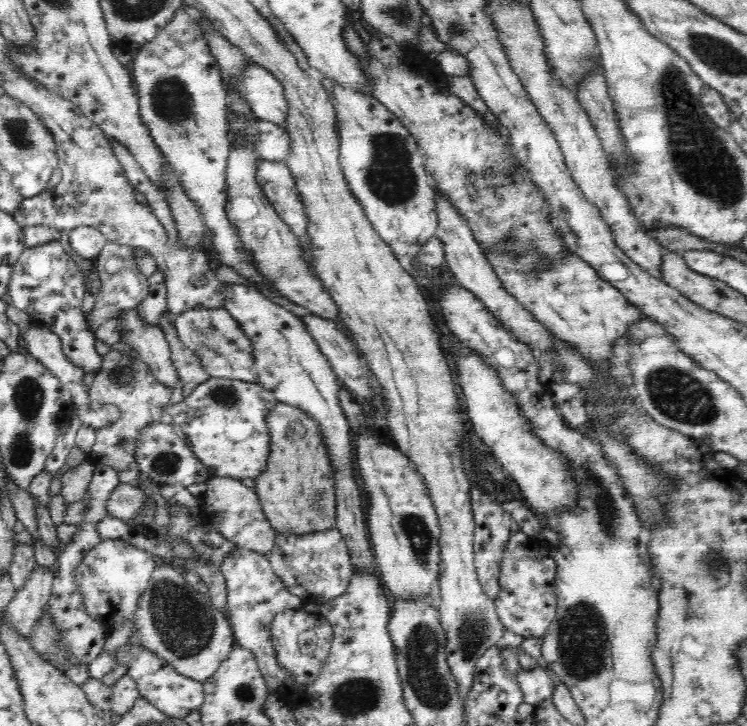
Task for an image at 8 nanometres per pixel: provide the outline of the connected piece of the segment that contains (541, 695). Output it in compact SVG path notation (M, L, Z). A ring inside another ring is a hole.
M540 666L536 668L520 668L516 674L523 702L536 706L554 694L554 685L558 680L550 670Z

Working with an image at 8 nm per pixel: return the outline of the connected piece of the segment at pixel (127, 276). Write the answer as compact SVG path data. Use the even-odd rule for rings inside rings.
M108 241L100 251L94 261L96 270L98 270L98 277L102 281L102 288L98 292L98 296L95 297L95 305L91 313L86 317L86 323L88 323L88 329L96 330L104 321L115 318L115 314L121 310L130 310L131 308L137 309L142 300L148 296L149 282L148 277L138 269L136 266L136 255L134 255L134 247L126 244L118 244L116 242ZM110 258L121 258L123 267L121 270L114 274L110 274L106 269L106 261Z

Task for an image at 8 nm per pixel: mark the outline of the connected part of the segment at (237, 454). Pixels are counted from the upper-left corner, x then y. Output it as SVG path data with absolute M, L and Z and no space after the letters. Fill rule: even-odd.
M211 376L201 382L181 402L173 405L166 404L164 417L171 424L178 425L186 434L188 447L208 467L210 476L230 477L233 479L255 479L266 468L269 444L271 441L265 421L265 414L278 402L278 399L268 389L262 388L259 383L227 379Z

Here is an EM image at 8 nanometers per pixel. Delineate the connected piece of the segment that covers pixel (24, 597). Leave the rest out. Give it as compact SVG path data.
M37 564L24 588L17 590L4 612L9 628L16 630L28 642L51 598L55 574L56 572Z

